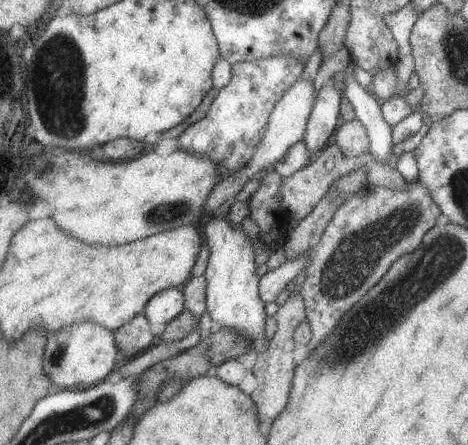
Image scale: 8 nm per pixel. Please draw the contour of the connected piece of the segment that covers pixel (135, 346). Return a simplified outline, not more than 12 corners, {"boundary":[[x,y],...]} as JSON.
{"boundary":[[142,314],[114,332],[116,349],[128,359],[152,344]]}

